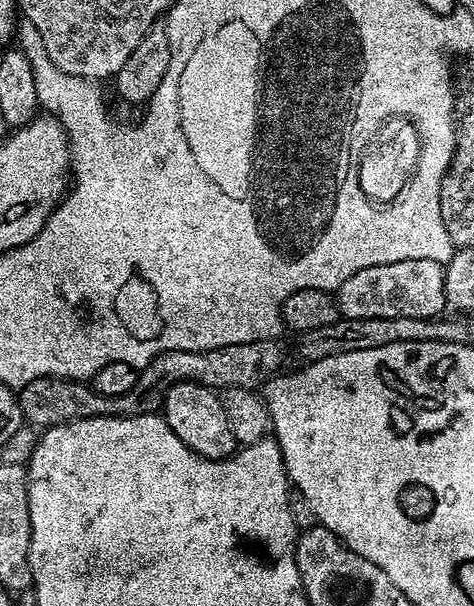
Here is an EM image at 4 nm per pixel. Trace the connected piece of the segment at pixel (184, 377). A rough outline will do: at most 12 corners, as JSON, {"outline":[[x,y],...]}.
{"outline":[[281,341],[167,350],[124,396],[73,378],[17,391],[35,428],[161,411],[168,388],[257,391],[283,369]]}

